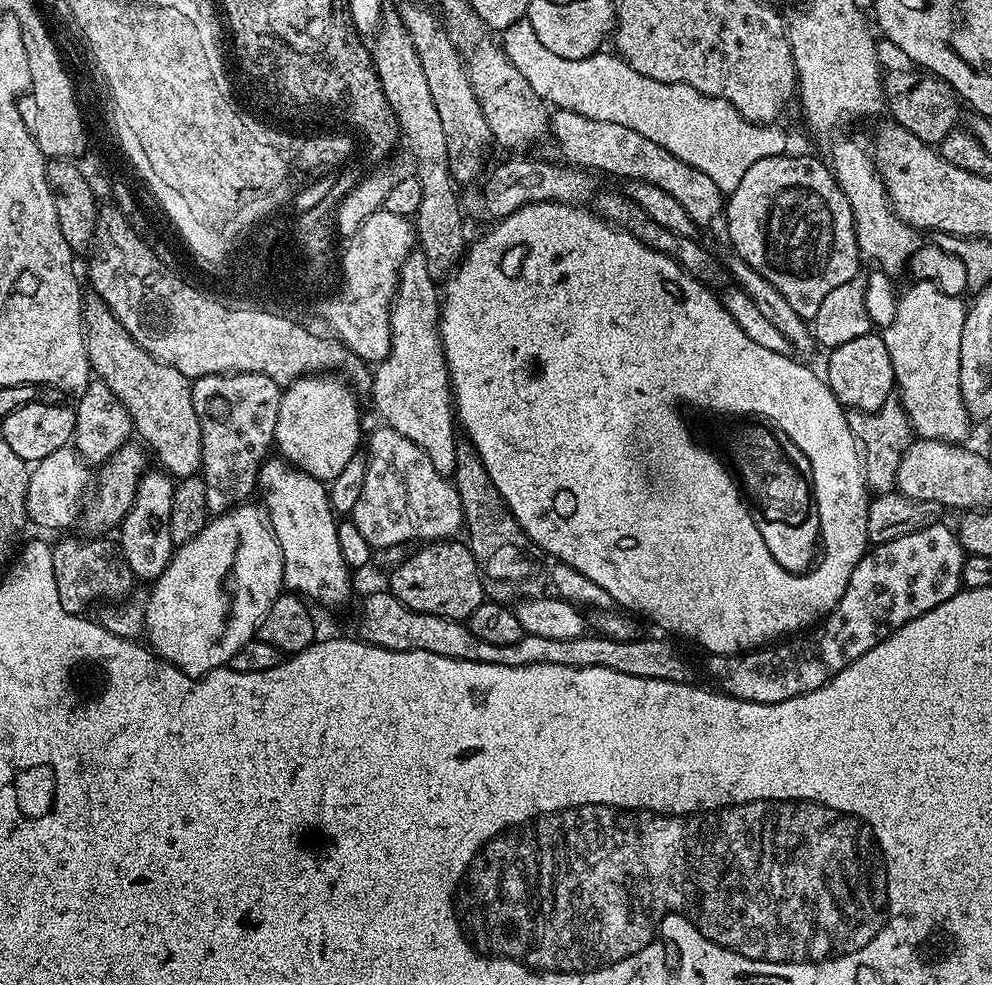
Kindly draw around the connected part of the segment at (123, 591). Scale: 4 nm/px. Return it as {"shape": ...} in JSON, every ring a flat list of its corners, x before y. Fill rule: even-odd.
{"shape":[[84,538,88,540,60,540,52,544,54,582,62,610,87,613,91,604,99,600,119,602,129,595,134,577,119,543,112,538]]}

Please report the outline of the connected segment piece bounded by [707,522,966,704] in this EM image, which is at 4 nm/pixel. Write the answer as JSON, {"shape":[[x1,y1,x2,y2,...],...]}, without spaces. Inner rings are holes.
{"shape":[[941,522,926,530,906,534,906,538,894,538,894,542,869,547,858,566,854,566,854,574,850,574,850,582,836,603,835,610,828,613,807,635,796,634,773,643,771,647,765,646,738,656,709,655,708,672,720,683,717,684,719,691,726,696,733,696,735,700,749,700,759,704,777,704,813,692,830,682,834,674,846,670,850,662,862,658,866,650,874,650,874,646,878,646,878,642,885,640,891,632,934,610,934,606,942,606,942,602,954,598,954,594,962,588,960,579,966,553,960,544,959,535,953,529,951,532,946,524]]}

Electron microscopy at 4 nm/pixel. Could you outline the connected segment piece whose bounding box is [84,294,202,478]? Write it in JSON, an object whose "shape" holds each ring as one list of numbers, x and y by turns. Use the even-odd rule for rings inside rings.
{"shape":[[88,294,84,297,84,341,88,351,88,361,92,367,95,379,101,380,126,406,132,419,135,435,156,454,160,459,163,471,173,478,194,476,200,472,200,459,202,458,202,426,198,426,198,414,194,414,194,398,192,397,192,380,182,375,174,366,158,362,118,322,110,310,110,306,101,296]]}

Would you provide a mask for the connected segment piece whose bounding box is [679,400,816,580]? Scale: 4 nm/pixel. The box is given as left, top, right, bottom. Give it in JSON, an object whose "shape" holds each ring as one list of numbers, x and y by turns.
{"shape":[[688,400,682,402,679,407,680,415,687,419,688,425,686,431,689,432,692,444,696,444,696,448,701,448,703,452,710,452,712,460,720,460,724,468,724,476,728,476,728,480,732,480,732,488,736,488,736,500,740,500,740,508,744,508,744,516,748,516,748,524,752,524,752,528,756,528,756,536,760,536,760,544,764,544,764,552,768,552,768,560,772,560,772,564,776,564,776,568,780,568,780,572,784,572,784,576,792,576,792,580,804,580,806,572,814,567,814,564,804,564,804,572,795,572,788,568,788,564,780,564,780,560,776,560,776,552,772,552,772,548,768,548,768,539,764,537,764,528,760,524,760,520,768,520,768,516,764,516,760,504,756,504,756,496,752,496,752,492,748,492,748,484,744,480,744,472,740,472,740,463,736,461,736,436,740,436,740,432,744,432,744,428,772,428,775,432,780,432,780,436,784,436,784,440,788,440,788,444,792,444,792,448,796,448,796,452,800,452,800,456,804,456,804,464,808,464,808,513,804,515,804,520,813,520,816,516,816,491,814,490,814,461,812,456,808,456,807,450,800,444,800,440,796,440,796,436,792,436,792,432,788,432,788,428,784,428,784,424,780,424,780,420,776,420,776,416,768,416,768,412,755,412,753,408,715,408,714,406,701,406,696,404,696,400]]}

